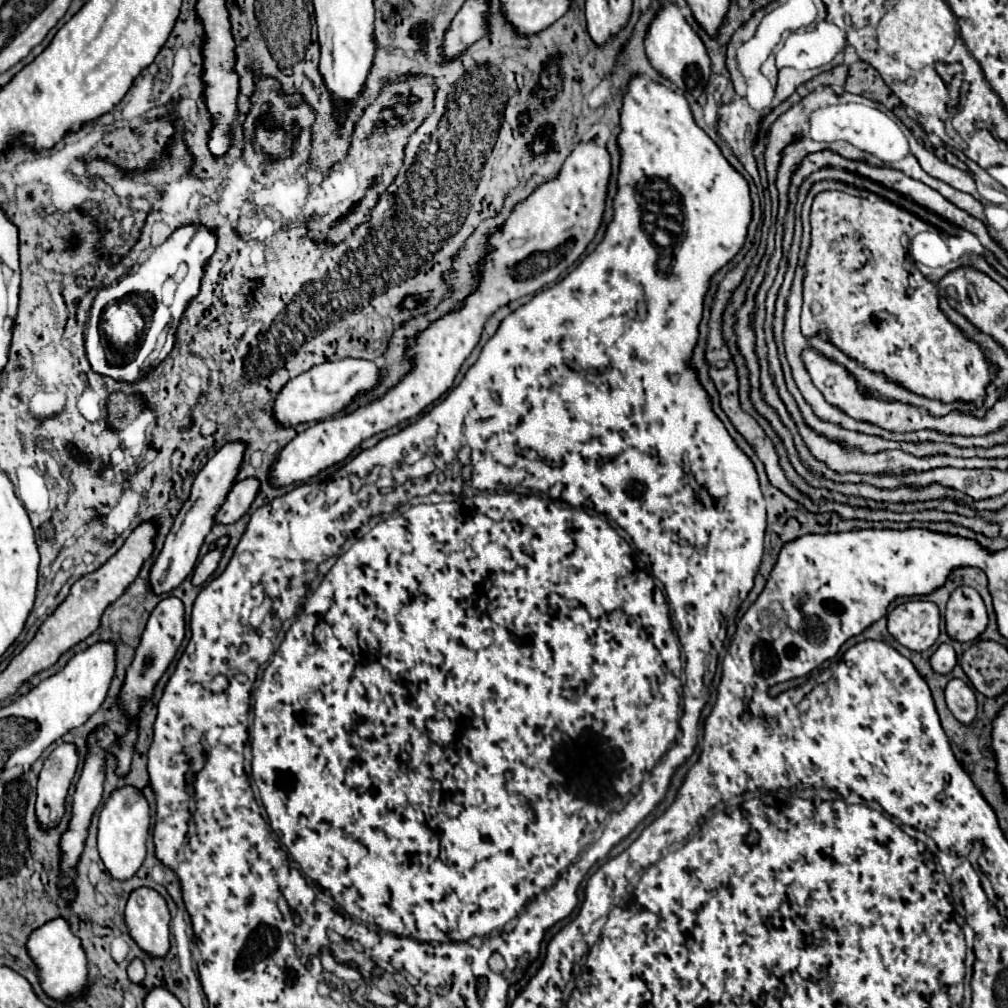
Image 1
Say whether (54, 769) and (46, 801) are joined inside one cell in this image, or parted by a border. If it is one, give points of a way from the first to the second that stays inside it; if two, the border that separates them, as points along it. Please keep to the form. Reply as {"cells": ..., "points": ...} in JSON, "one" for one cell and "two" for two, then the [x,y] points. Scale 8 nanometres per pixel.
{"cells":"one","points":[[51,785]]}

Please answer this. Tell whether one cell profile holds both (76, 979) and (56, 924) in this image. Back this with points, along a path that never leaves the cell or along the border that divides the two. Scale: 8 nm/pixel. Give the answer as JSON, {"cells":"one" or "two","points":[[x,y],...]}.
{"cells":"one","points":[[59,952]]}

